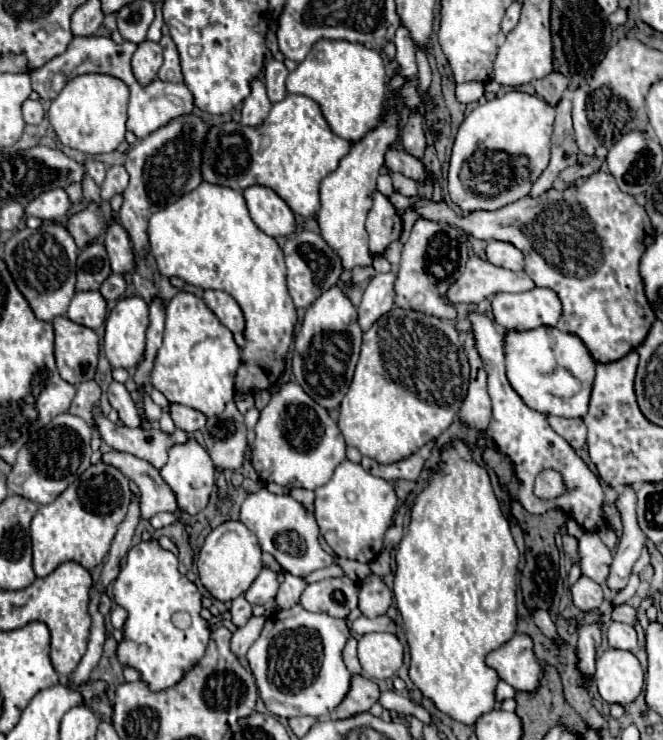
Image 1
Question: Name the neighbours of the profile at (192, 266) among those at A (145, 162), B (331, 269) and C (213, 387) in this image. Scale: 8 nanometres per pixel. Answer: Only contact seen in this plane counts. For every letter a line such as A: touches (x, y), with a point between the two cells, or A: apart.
A: touches (161, 209)
B: touches (286, 280)
C: touches (236, 371)

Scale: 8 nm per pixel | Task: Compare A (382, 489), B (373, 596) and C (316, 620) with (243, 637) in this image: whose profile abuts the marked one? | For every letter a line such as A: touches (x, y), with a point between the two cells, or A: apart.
A: apart
B: apart
C: touches (254, 641)

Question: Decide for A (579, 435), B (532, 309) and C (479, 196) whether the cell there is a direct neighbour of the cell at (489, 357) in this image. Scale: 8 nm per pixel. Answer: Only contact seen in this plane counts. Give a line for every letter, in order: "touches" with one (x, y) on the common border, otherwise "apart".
A: touches (560, 435)
B: touches (498, 327)
C: apart

